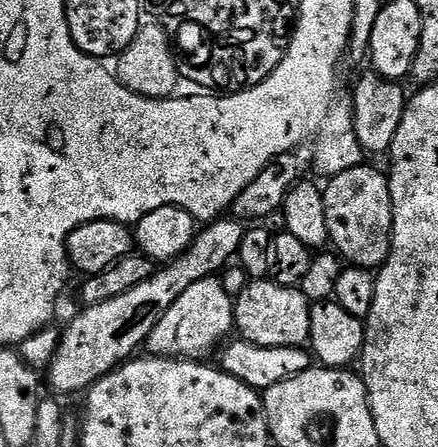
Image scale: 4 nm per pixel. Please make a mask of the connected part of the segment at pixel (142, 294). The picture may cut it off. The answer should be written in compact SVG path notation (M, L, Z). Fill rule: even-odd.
M221 218L205 223L197 231L196 238L190 247L177 260L169 260L163 266L157 267L152 276L138 282L138 286L134 286L134 290L126 290L126 294L118 294L118 298L110 298L110 302L87 305L83 309L85 312L78 313L69 322L68 329L60 332L56 353L46 369L47 387L49 384L54 390L53 393L61 392L64 396L70 395L71 392L84 394L94 382L98 382L106 374L119 368L121 364L133 359L137 355L136 347L139 344L141 347L147 341L148 335L152 333L154 326L162 318L162 314L166 314L166 310L170 310L170 306L174 306L177 298L186 294L186 290L190 290L190 286L194 286L194 282L207 280L223 273L224 269L237 259L244 241L245 231L245 221L239 218Z

